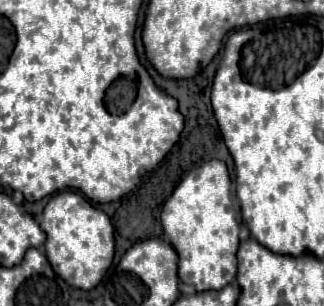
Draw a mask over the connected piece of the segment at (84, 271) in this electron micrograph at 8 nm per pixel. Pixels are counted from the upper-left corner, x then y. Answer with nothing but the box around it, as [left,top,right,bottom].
[39,190,115,290]

